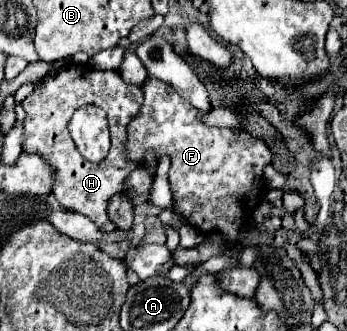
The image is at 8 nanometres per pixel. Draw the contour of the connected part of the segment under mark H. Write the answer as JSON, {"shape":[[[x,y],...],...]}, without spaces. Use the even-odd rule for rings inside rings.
{"shape":[[[71,63],[65,69],[57,71],[55,75],[35,83],[33,93],[27,95],[21,105],[27,113],[23,121],[21,149],[27,153],[43,155],[49,161],[49,167],[55,171],[51,189],[57,201],[61,203],[61,207],[71,207],[73,211],[87,215],[103,231],[113,231],[115,223],[107,215],[107,203],[115,193],[121,193],[125,189],[125,181],[129,173],[137,167],[137,163],[127,157],[123,145],[127,143],[127,125],[143,105],[141,87],[125,83],[117,71],[97,71],[89,63],[87,65]],[[83,103],[91,103],[105,109],[109,117],[111,151],[101,163],[91,163],[83,159],[67,129],[71,115]]]}

